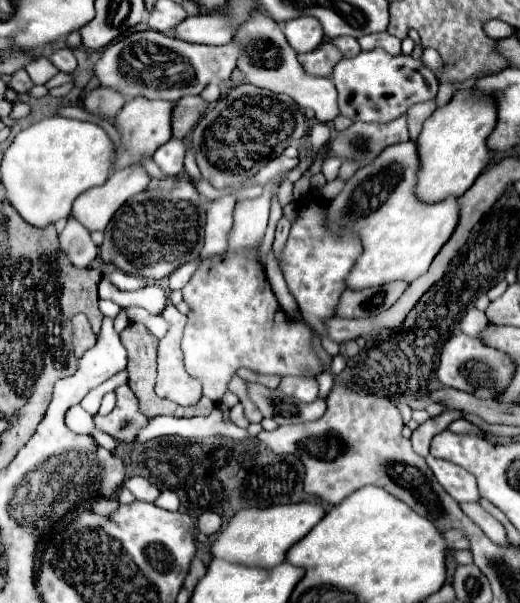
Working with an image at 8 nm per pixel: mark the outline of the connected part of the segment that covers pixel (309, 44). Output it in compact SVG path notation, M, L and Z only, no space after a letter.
M301 16L297 20L289 20L283 24L283 32L297 54L313 52L323 42L321 24L311 16Z

